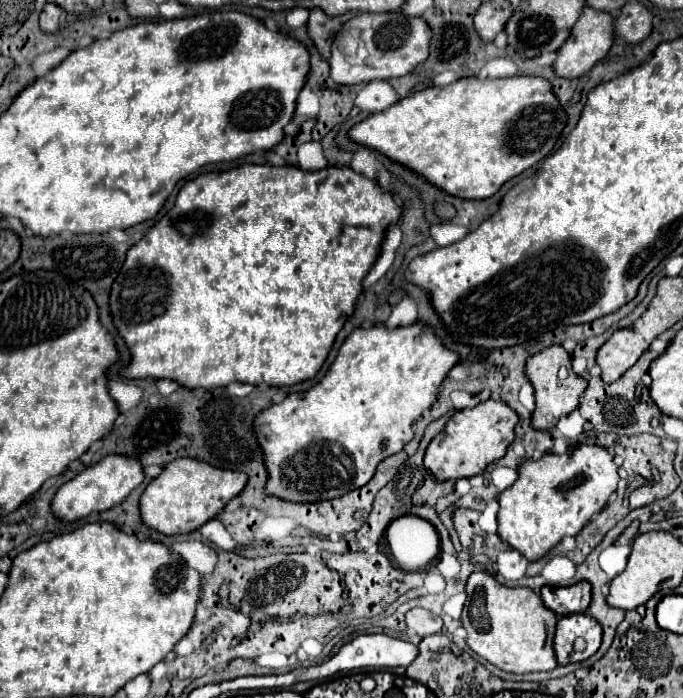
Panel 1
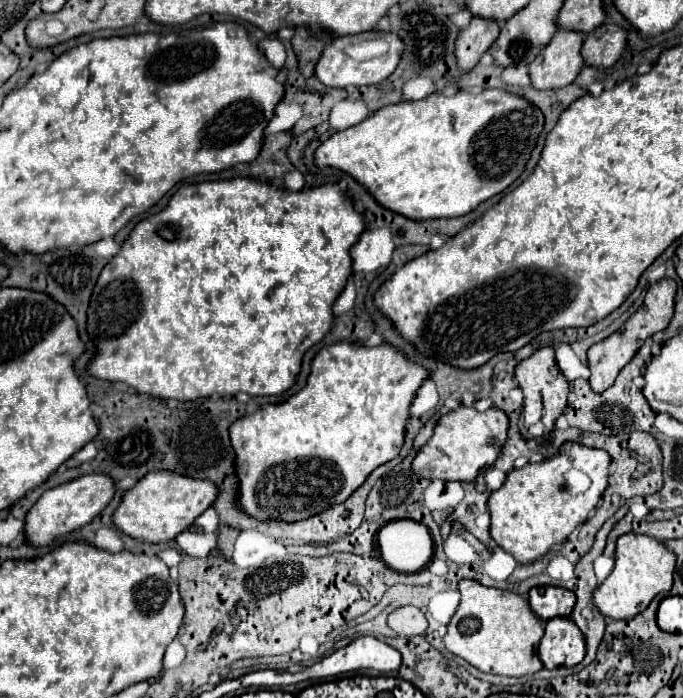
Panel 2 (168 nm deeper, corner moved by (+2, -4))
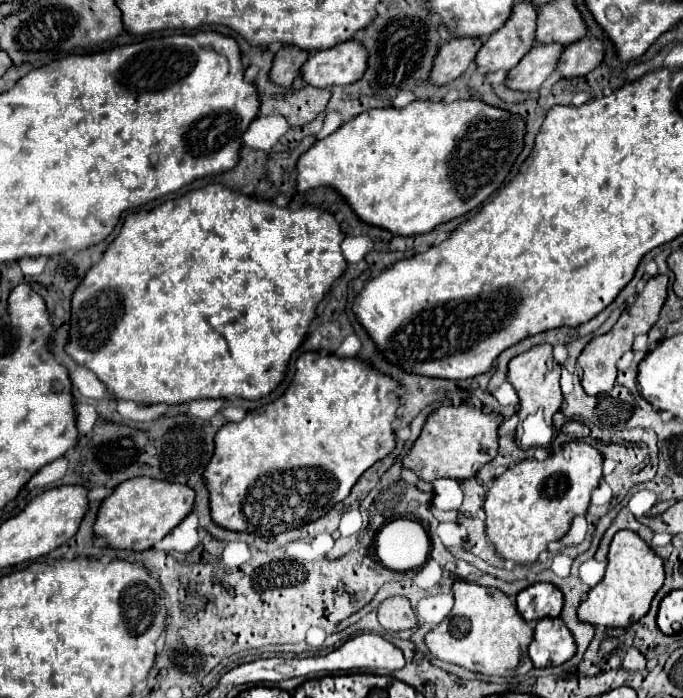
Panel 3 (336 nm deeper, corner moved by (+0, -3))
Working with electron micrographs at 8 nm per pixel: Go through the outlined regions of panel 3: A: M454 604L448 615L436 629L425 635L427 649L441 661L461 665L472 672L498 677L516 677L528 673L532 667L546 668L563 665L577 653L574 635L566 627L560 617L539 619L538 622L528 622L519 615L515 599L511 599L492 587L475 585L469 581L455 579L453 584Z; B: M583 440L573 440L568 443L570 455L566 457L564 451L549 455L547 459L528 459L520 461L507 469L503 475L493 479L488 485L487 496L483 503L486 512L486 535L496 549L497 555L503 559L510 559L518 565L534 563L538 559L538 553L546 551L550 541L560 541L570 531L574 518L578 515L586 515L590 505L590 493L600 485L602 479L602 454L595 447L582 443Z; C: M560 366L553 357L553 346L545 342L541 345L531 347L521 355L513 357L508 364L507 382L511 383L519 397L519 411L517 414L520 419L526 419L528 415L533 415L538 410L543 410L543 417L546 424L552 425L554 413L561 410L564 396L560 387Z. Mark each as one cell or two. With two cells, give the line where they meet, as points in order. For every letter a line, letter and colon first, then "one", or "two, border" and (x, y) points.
A: two, border (535, 622), (533, 636), (527, 647), (527, 654), (535, 666)
B: one
C: one

